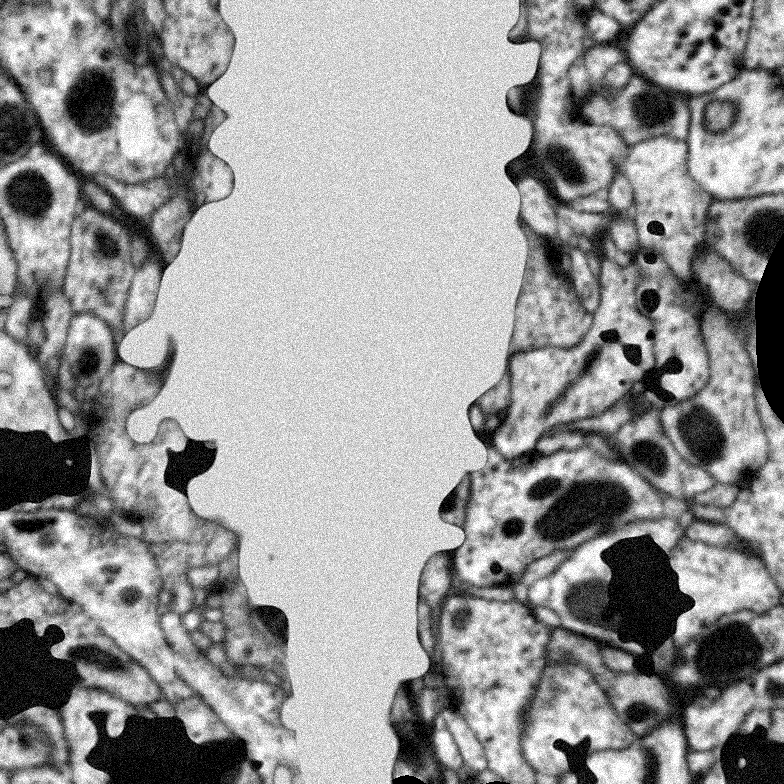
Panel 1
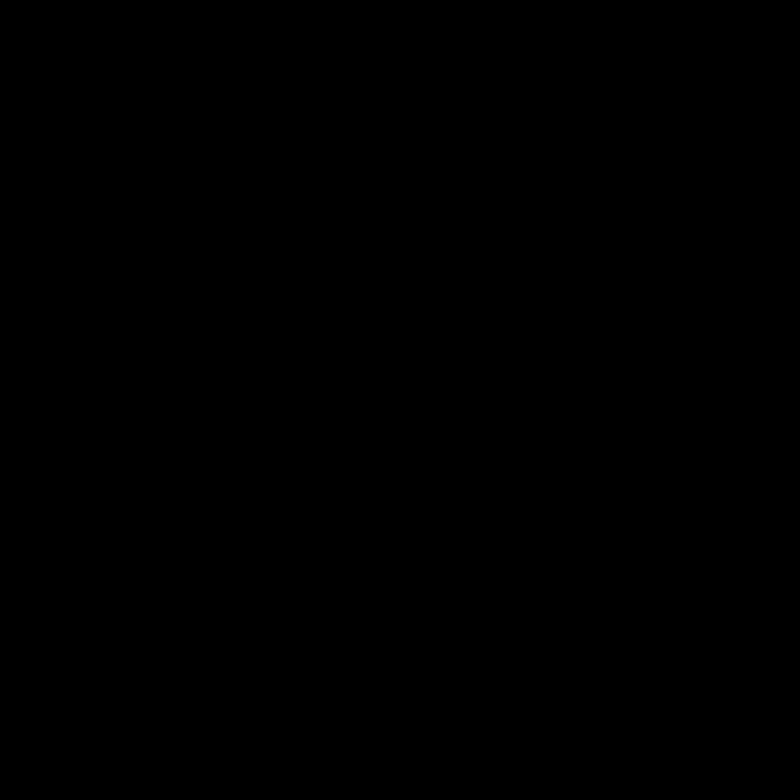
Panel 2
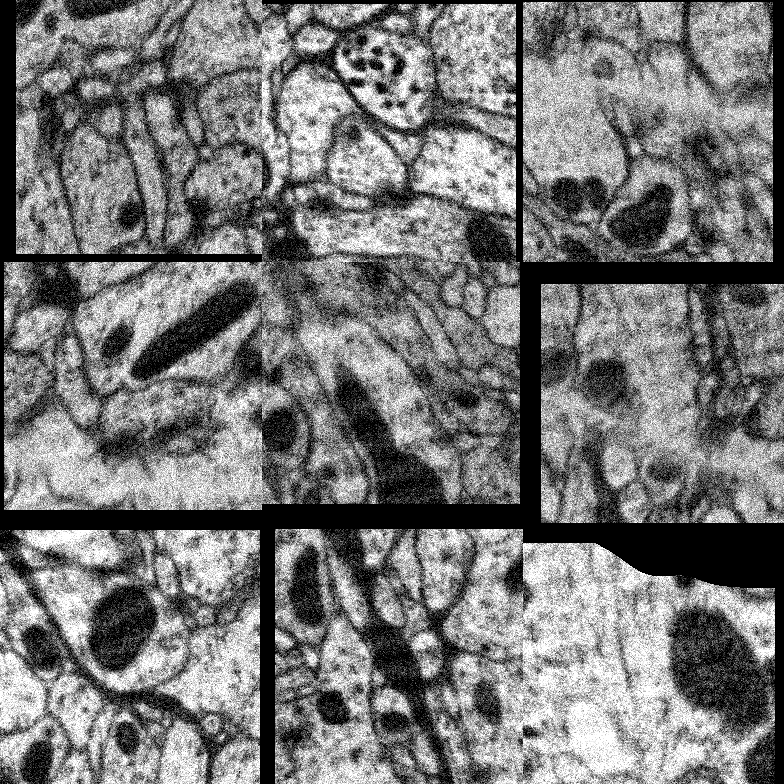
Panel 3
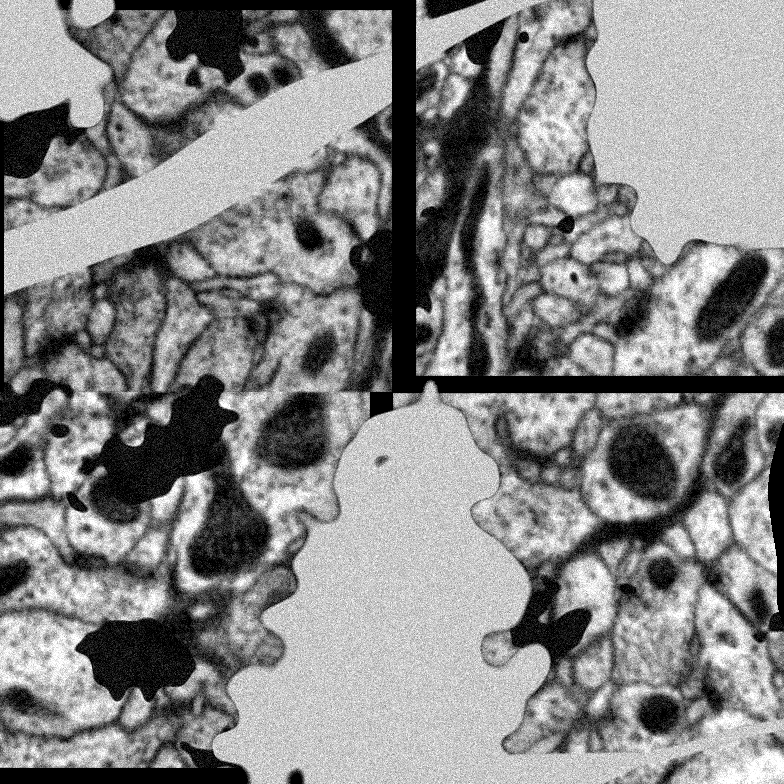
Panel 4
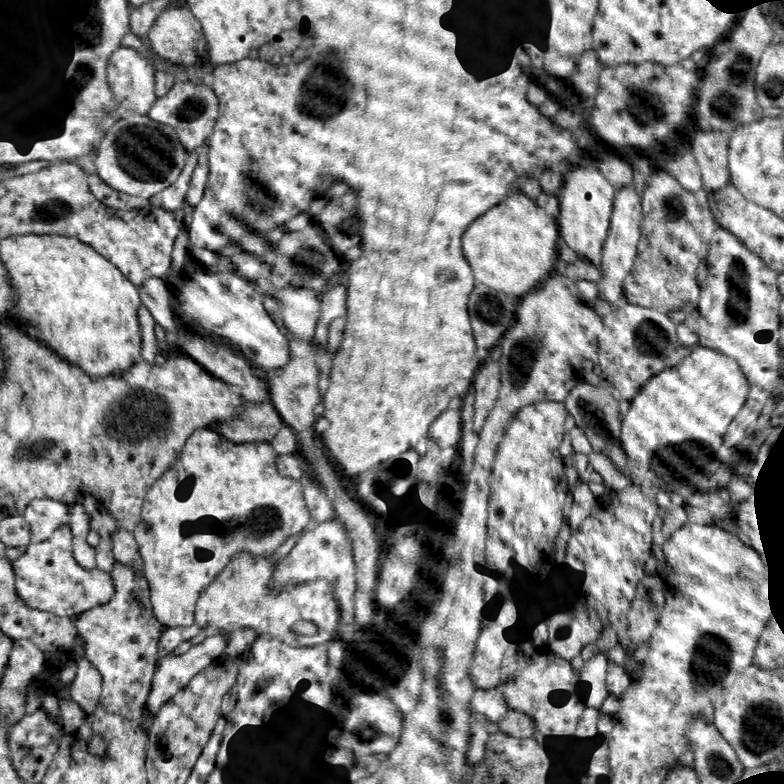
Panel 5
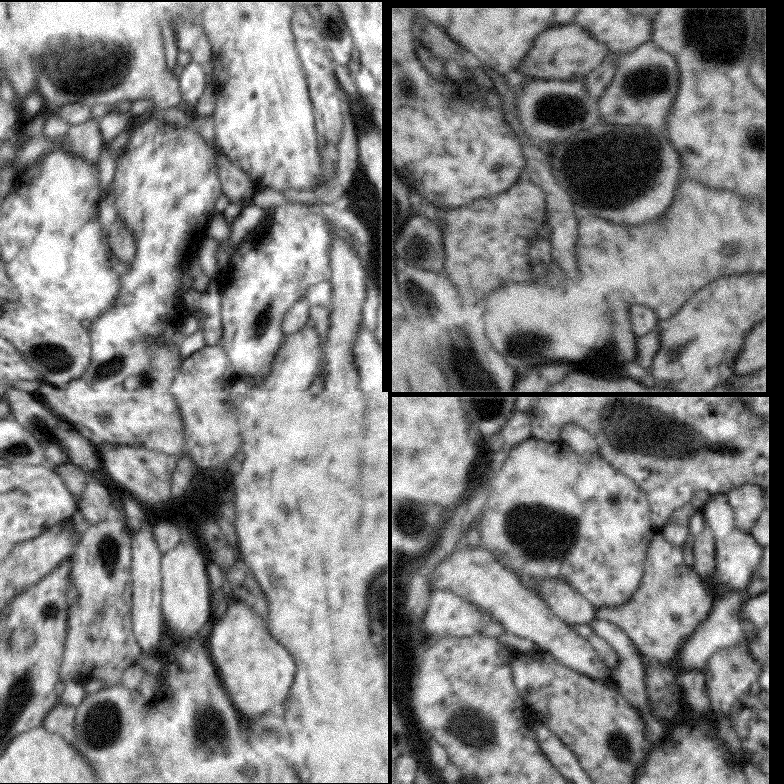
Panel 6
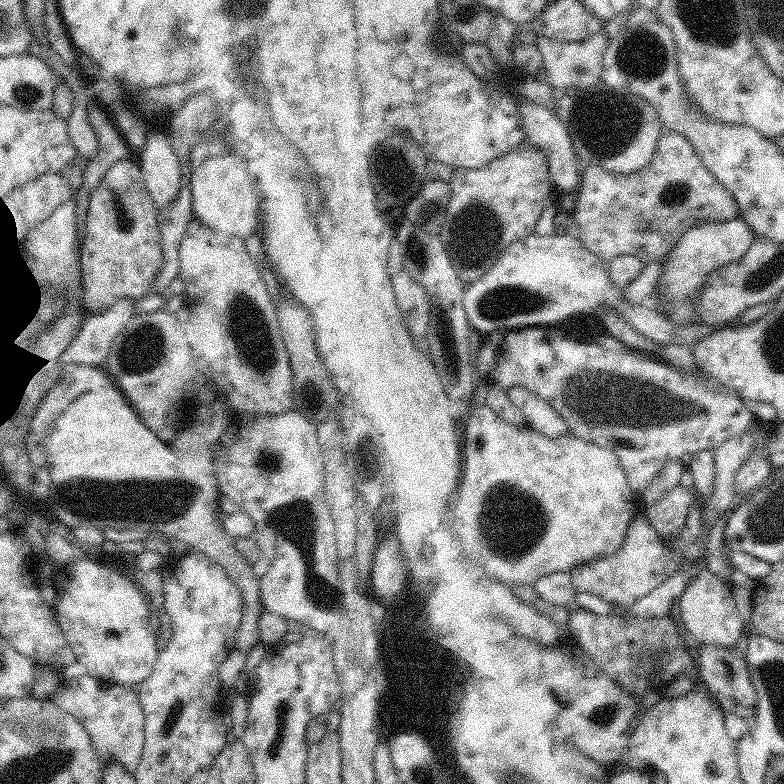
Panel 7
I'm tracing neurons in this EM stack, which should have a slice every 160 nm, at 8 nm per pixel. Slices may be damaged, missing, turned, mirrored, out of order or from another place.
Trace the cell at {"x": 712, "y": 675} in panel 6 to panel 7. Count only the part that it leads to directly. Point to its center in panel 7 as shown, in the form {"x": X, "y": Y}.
{"x": 709, "y": 612}

